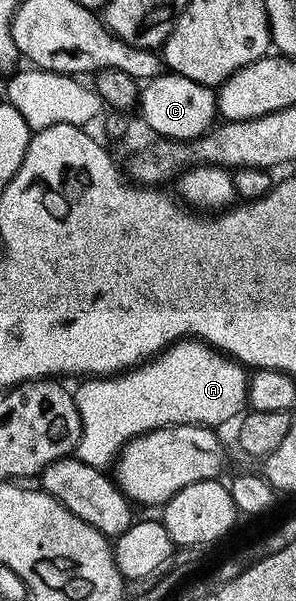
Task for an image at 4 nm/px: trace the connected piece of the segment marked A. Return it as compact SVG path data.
M176 340L146 362L118 376L95 376L95 386L86 386L84 381L80 381L74 391L79 394L79 404L73 408L77 415L74 453L79 461L103 468L107 461L110 463L118 455L130 438L139 434L162 426L219 428L222 422L229 421L231 417L234 419L249 398L249 374L235 359L220 354L202 340Z

